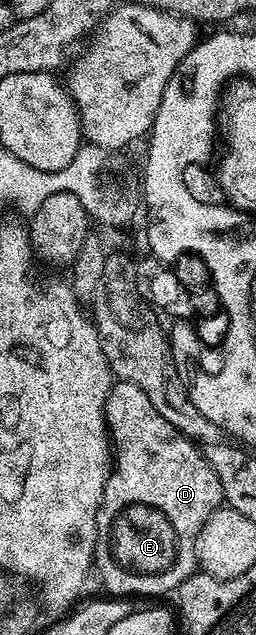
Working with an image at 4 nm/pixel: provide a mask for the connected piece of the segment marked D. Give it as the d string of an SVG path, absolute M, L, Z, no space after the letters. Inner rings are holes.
M113 382L104 402L104 420L114 448L114 462L102 499L106 499L108 511L128 501L146 501L170 515L180 537L180 557L170 569L170 593L175 592L180 583L197 570L196 538L202 525L206 525L208 518L224 503L222 481L218 481L218 473L214 473L207 454L187 435L174 429L174 425L150 405L150 397L146 397L138 385Z

